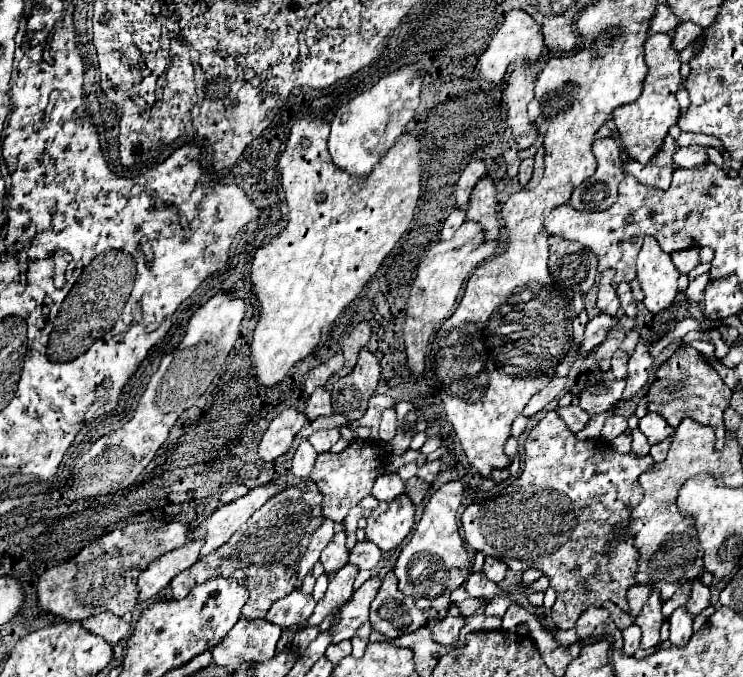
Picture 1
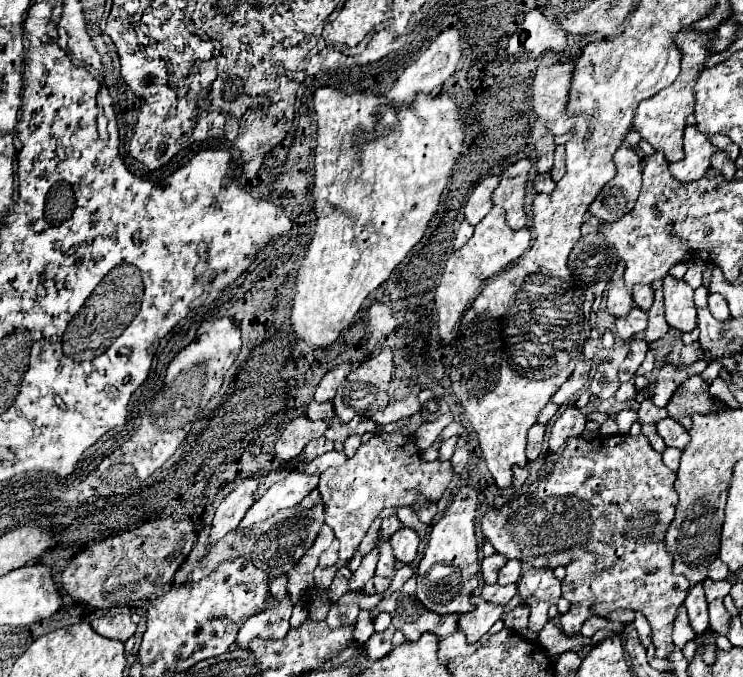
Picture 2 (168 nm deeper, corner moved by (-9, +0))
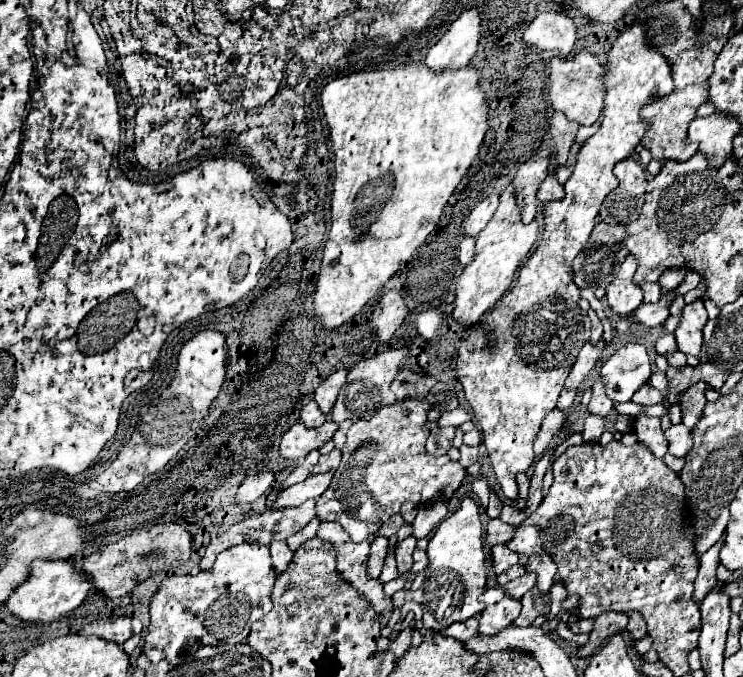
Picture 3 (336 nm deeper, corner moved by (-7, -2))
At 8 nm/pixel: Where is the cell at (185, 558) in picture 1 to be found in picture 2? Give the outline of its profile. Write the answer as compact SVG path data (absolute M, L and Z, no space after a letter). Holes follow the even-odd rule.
M247 478L241 484L237 484L237 488L219 504L219 508L215 512L215 518L213 518L211 540L207 544L207 550L211 546L215 546L215 542L221 540L225 534L229 534L231 530L235 530L239 526L239 522L243 520L245 512L255 502L255 490L257 490L257 486L259 486L257 480Z

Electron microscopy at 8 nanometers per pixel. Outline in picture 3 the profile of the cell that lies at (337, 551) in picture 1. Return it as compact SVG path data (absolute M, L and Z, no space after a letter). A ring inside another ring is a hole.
M411 400L395 402L373 414L371 420L355 422L347 432L347 444L343 446L343 460L333 474L331 486L317 498L317 518L321 522L337 522L349 534L351 542L363 542L369 536L377 534L379 526L391 518L391 512L397 514L405 502L425 504L431 500L449 500L451 494L461 486L467 470L453 462L451 458L435 458L425 452L425 440L429 430L423 428L427 422L427 410L431 404L427 400Z

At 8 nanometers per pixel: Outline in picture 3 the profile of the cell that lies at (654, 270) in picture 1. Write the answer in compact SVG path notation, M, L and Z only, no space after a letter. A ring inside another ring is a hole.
M699 298L691 304L685 304L685 308L681 312L681 322L675 330L677 346L679 346L681 352L699 356L705 322L707 322L707 312L705 312L705 306Z

